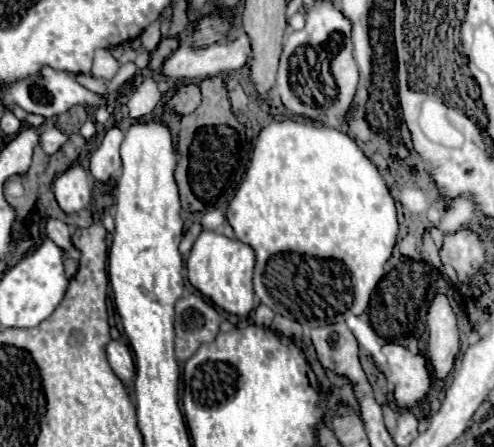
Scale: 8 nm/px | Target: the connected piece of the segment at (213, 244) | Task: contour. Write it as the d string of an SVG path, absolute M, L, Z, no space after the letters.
M202 230L192 246L186 260L190 284L206 298L212 300L216 308L222 308L236 316L246 316L254 310L254 290L252 290L252 270L254 270L254 250L248 244L230 240L222 234Z

